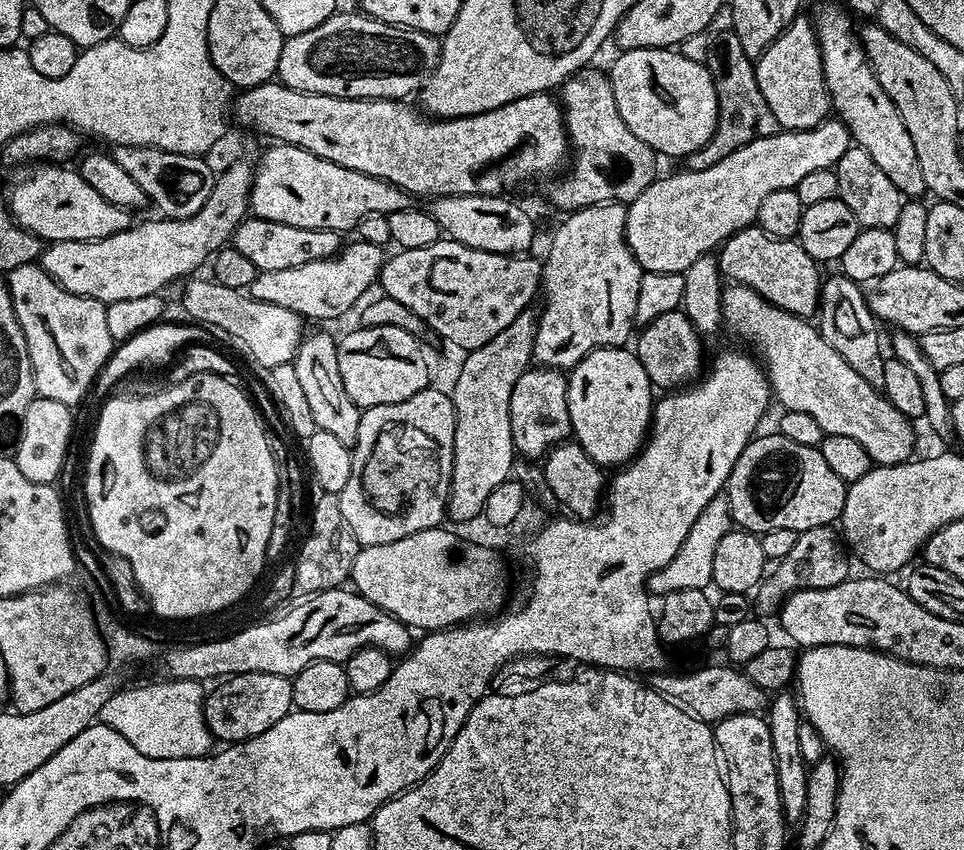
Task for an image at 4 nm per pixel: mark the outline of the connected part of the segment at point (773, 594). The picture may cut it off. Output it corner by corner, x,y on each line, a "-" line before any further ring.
828,525
826,527
812,527
810,530
797,535
796,542
790,553
775,565
776,570
773,573
771,571
755,589
754,597
756,596
756,600
754,604
757,610
755,613
759,617
769,618
770,615
773,617
784,601
795,592
801,592
803,589
829,589
831,586
840,585
841,582
849,579
851,572
848,560
850,561
850,558
839,533
834,531
836,530
831,525

